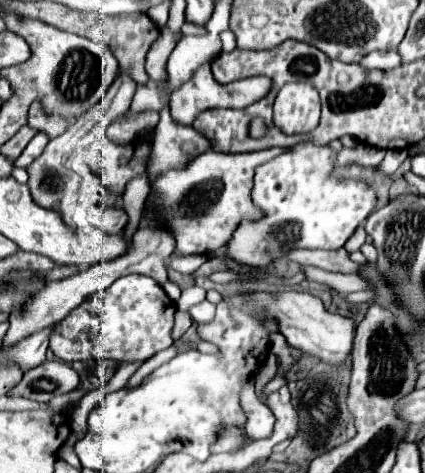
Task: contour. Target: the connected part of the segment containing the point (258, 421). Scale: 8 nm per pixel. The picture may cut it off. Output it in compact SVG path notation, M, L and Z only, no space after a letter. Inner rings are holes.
M253 378L241 390L241 404L247 412L247 434L255 440L269 438L273 434L275 416L269 406L261 404L253 390Z

